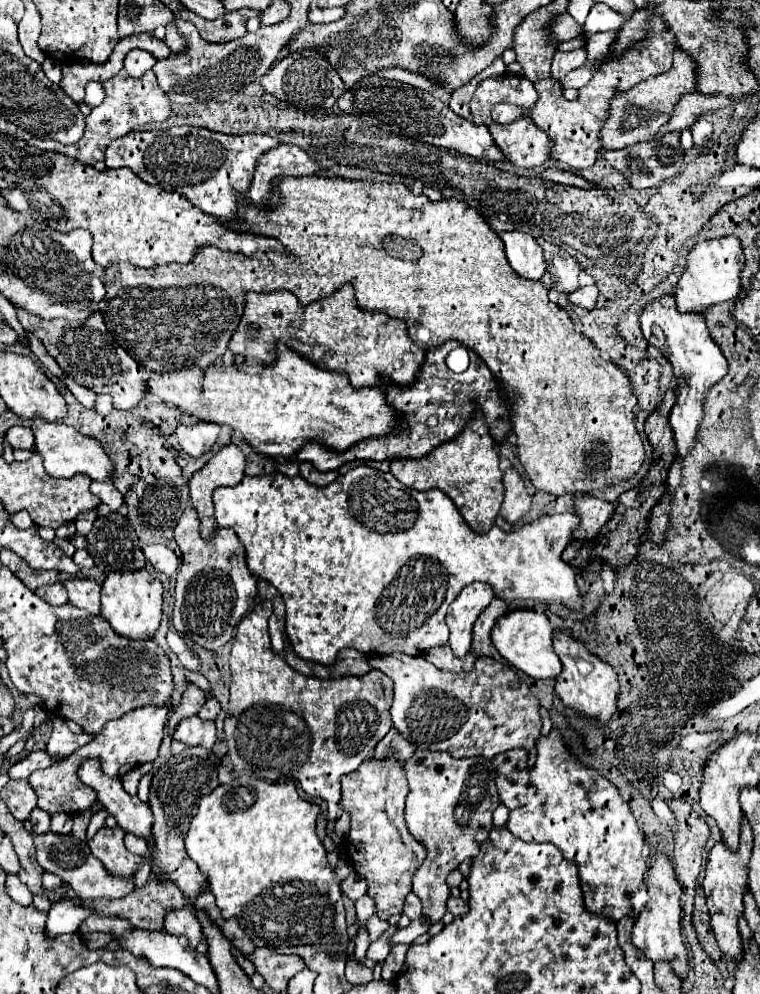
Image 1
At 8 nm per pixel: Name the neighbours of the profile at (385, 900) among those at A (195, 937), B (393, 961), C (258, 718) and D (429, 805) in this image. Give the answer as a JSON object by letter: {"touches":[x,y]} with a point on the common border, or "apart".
{"A":"apart","B":"apart","C":{"touches":[349,773]},"D":{"touches":[408,828]}}

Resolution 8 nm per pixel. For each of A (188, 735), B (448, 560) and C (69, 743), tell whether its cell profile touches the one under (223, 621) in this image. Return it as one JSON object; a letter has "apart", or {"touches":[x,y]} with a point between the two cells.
{"A":"apart","B":{"touches":[244,549]},"C":"apart"}

